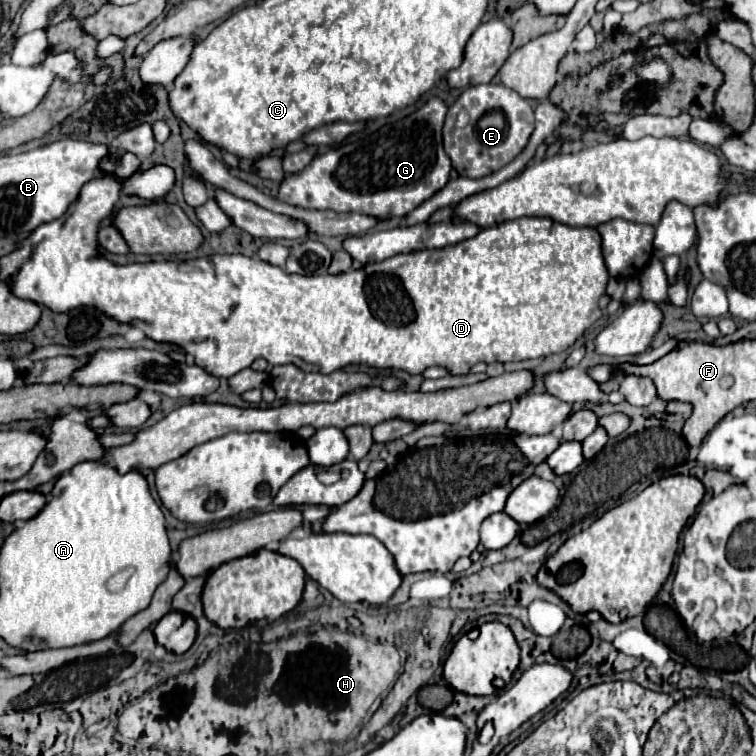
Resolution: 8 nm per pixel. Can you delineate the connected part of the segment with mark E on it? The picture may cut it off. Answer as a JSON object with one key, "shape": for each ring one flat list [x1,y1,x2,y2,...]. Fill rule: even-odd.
{"shape":[[479,84,467,88,449,108,443,126,443,146,453,168,467,178,481,178,509,164,527,146,533,134,533,108,515,90,503,84]]}

